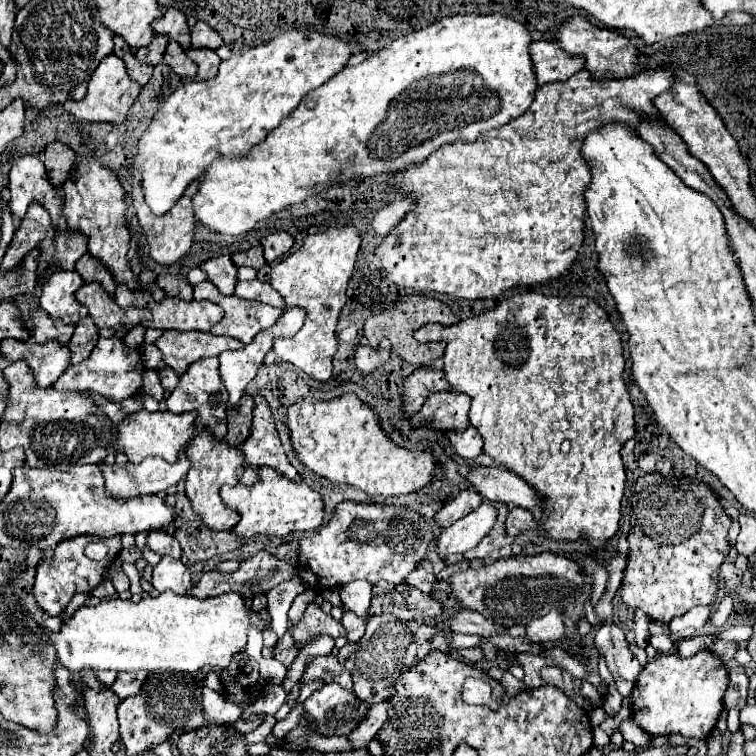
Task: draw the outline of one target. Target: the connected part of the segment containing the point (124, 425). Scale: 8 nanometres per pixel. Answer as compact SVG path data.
M138 411L128 415L118 425L118 451L124 451L128 455L128 461L132 463L142 463L146 457L162 457L166 463L174 463L178 459L178 453L194 437L194 431L194 413L174 415L170 411Z

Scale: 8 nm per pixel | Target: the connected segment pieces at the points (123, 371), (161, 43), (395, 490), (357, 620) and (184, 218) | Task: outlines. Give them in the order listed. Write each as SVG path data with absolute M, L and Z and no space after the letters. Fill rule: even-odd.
M108 337L108 339L98 339L90 357L76 367L68 367L52 387L58 389L58 391L92 389L92 391L108 397L110 401L122 401L122 399L132 397L134 393L140 391L142 371L144 371L144 365L142 365L142 359L140 359L140 349L130 349L130 347L124 345L122 339Z
M154 37L148 47L142 47L136 51L136 59L144 61L148 65L158 65L164 57L164 49L166 49L168 41L170 39L166 39L166 37Z
M344 395L332 401L314 401L314 399L298 399L288 409L288 427L290 439L296 453L296 459L306 465L312 473L326 477L332 483L346 483L352 487L362 489L364 493L388 499L398 495L408 495L420 491L424 485L430 483L430 475L434 469L434 457L430 451L406 451L396 447L378 425L378 415L366 407L356 395Z
M346 611L344 617L342 617L342 625L344 625L344 629L346 629L346 639L348 639L348 643L356 643L356 641L362 639L362 635L364 635L364 625L366 625L366 621L364 621L362 617L354 615L352 611Z
M192 181L188 187L186 187L186 193L182 195L182 199L168 211L164 213L162 217L156 217L150 213L146 201L144 201L144 193L140 189L140 185L134 185L132 189L132 201L134 201L134 209L136 209L136 217L138 217L138 223L148 239L148 245L150 245L150 257L160 263L160 265L172 265L176 263L192 245L192 237L194 237L194 225L196 225L196 219L194 219L194 211L192 211L192 195L198 191L198 181Z

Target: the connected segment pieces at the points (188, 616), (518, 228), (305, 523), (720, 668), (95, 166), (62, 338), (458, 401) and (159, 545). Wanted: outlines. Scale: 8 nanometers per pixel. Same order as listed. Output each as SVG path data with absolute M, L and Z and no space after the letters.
M160 593L158 597L144 597L138 603L112 599L102 601L96 607L80 607L70 621L64 621L58 633L50 633L50 641L58 651L58 659L64 663L66 669L72 673L82 669L112 669L112 671L182 671L182 673L196 673L206 665L226 669L236 653L246 651L248 643L248 629L254 627L262 631L268 627L270 619L266 621L258 611L246 605L240 593L222 593L214 597L192 597L192 595L176 595L176 593Z
M670 69L614 81L576 73L564 83L554 81L538 87L532 107L514 121L482 133L476 141L442 145L420 165L394 173L386 183L396 193L414 195L414 205L376 247L380 273L402 289L436 291L458 299L494 299L510 287L544 283L566 273L584 239L584 189L590 183L590 169L580 157L580 147L586 133L610 121L626 121L636 127L640 115L656 117L658 111L652 99L672 89L672 83Z
M258 469L260 481L252 487L228 487L220 489L222 503L240 515L240 521L234 525L234 535L240 539L252 539L256 535L286 537L292 531L312 531L322 525L324 507L320 493L312 491L306 483L294 483L274 473L274 469Z
M698 651L692 657L680 657L678 653L669 656L670 661L662 661L662 656L652 659L640 672L636 681L636 691L632 691L632 721L652 737L680 733L684 737L706 739L714 729L718 715L724 707L722 699L730 681L728 669L724 661L718 659L712 651Z
M82 159L74 171L76 181L64 183L64 217L70 231L80 231L88 237L88 253L98 259L114 277L116 283L128 285L132 291L140 285L128 265L126 253L130 243L130 233L126 225L126 201L124 189L118 183L114 171L104 169L94 159Z
M42 309L34 311L32 321L34 321L34 341L36 343L46 343L46 341L58 341L60 345L70 343L74 325L64 325L62 321L54 321Z
M432 393L428 395L422 409L410 417L412 429L428 427L438 431L464 431L468 427L470 397L464 393Z
M150 531L146 547L158 555L170 555L174 559L178 559L182 553L178 541L172 535L168 535L166 531Z

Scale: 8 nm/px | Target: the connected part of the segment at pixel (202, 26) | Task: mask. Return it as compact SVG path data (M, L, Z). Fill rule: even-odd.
M198 21L192 29L192 47L194 49L218 49L222 45L222 37L212 29L208 27L206 23Z

